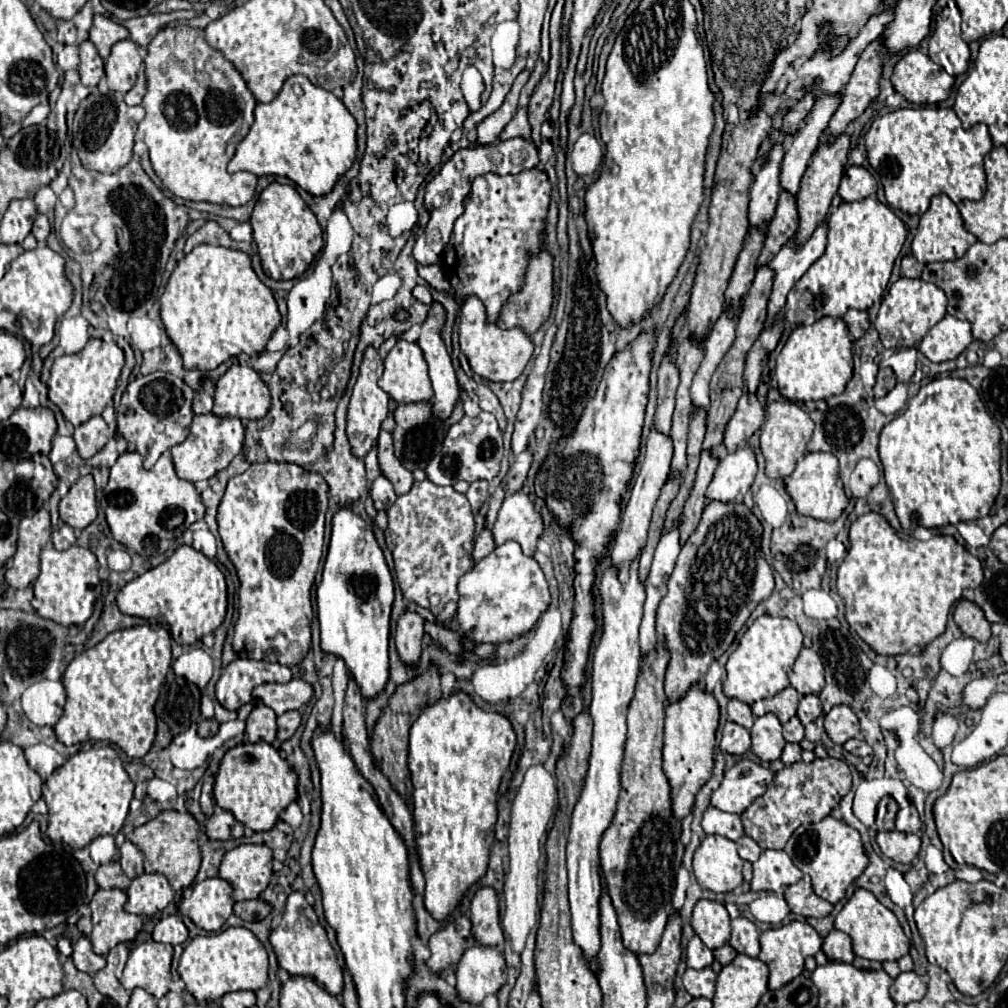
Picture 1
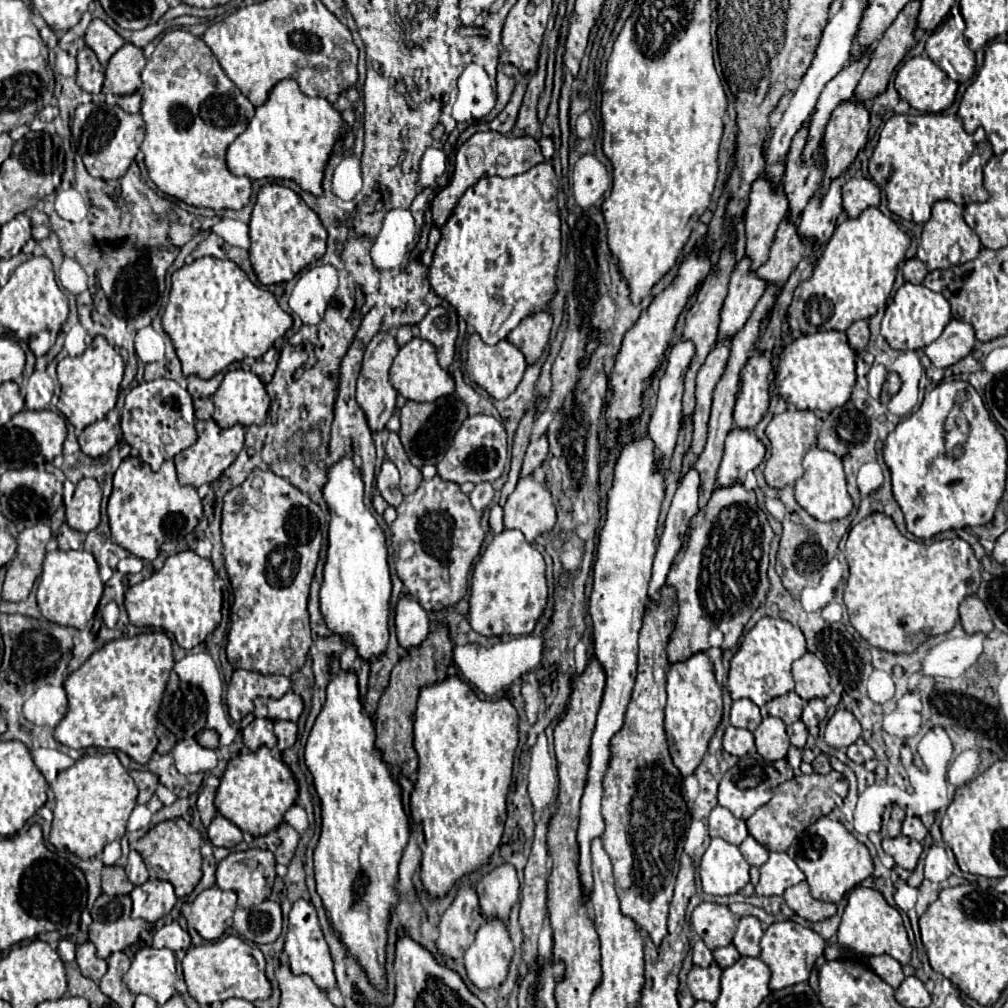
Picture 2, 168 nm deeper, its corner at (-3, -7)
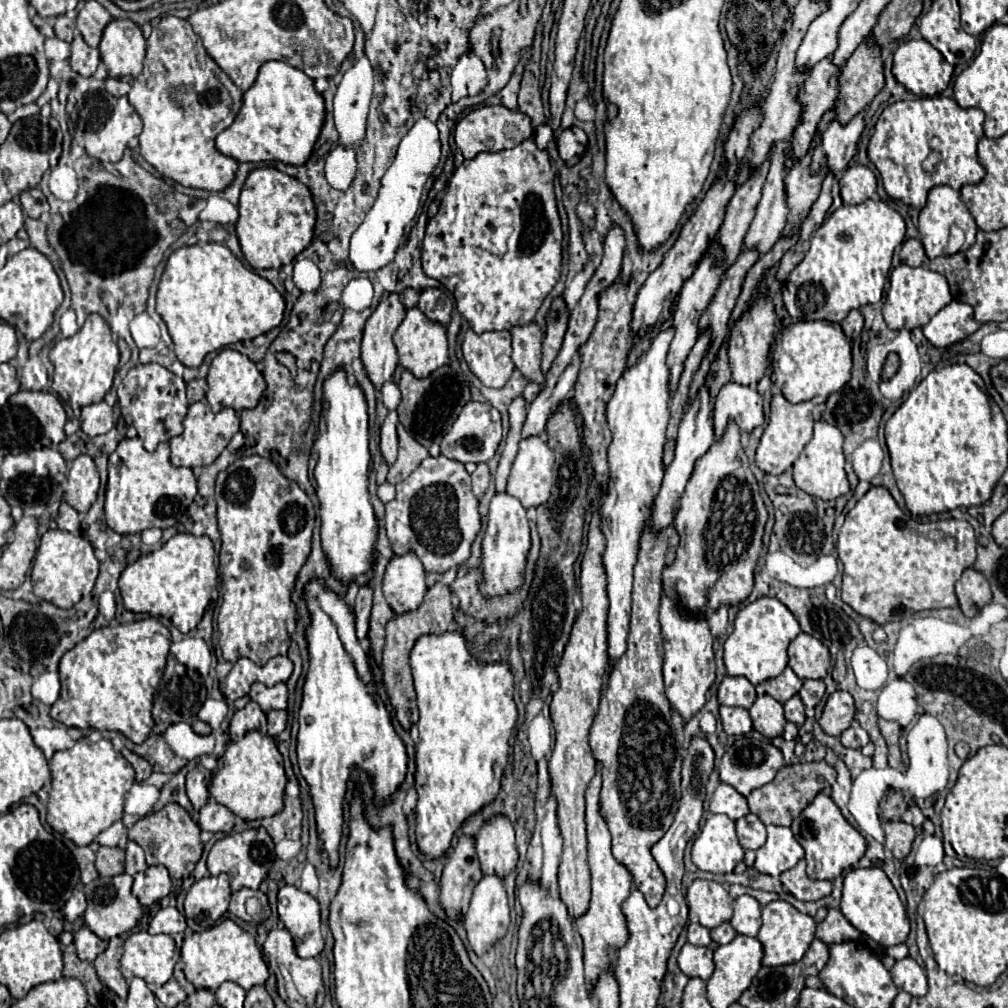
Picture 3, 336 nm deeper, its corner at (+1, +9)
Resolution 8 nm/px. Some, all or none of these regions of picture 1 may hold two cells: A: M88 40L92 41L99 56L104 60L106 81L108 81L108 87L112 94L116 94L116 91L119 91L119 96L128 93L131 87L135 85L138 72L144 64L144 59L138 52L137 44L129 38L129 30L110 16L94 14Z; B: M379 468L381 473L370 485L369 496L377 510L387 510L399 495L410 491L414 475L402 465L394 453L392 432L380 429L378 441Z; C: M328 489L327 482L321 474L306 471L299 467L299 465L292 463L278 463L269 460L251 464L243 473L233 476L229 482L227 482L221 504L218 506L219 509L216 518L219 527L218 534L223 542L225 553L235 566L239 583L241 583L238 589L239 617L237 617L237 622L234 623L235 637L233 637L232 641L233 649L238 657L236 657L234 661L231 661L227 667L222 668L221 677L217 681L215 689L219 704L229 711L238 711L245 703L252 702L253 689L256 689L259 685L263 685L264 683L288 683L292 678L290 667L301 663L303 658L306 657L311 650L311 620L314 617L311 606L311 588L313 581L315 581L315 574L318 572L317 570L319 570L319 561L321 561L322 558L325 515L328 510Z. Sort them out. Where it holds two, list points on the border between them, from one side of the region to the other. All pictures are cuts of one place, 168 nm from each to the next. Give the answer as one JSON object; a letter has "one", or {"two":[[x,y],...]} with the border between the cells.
{"A":{"two":[[128,38],[119,40],[103,59]]},"B":{"two":[[381,474],[392,484],[394,491],[398,495]]},"C":{"two":[[238,657],[276,661],[289,667]]}}

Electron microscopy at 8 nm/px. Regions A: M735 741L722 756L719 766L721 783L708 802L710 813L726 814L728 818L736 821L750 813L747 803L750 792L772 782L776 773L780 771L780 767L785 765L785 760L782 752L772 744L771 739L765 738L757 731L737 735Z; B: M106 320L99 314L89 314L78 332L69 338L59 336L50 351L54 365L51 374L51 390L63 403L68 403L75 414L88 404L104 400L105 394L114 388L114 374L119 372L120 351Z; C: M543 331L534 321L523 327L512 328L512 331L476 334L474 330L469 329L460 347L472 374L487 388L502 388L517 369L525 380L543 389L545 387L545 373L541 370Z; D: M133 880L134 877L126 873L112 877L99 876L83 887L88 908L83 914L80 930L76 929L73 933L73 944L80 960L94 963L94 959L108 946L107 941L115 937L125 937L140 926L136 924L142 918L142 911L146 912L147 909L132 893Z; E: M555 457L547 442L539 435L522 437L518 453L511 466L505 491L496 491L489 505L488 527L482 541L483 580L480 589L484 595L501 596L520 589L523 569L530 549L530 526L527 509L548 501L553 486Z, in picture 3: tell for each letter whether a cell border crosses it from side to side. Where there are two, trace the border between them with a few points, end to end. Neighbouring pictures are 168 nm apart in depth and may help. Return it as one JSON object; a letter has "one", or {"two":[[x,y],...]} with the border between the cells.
{"A":{"two":[[721,782],[729,783],[746,797]]},"B":"one","C":{"two":[[511,331],[512,351],[510,357],[515,368]]},"D":{"two":[[82,924],[87,925],[100,938],[106,941]]},"E":{"two":[[504,491],[513,495],[526,509]]}}

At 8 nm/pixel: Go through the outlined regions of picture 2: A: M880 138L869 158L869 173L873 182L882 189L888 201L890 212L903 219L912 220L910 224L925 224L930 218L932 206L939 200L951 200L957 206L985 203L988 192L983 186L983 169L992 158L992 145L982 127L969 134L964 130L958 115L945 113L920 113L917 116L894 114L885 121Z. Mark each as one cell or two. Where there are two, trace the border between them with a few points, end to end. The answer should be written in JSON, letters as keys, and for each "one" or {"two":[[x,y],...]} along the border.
{"A":"one"}

